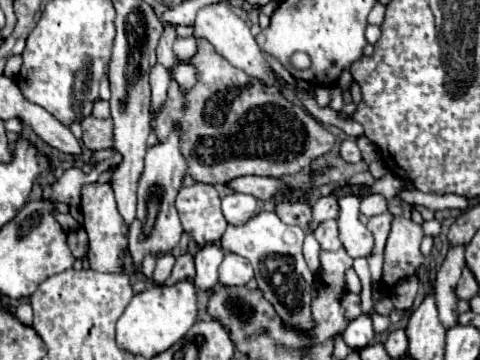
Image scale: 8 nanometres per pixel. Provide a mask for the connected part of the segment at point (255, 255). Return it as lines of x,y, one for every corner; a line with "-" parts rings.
260,212
244,226
228,226
220,240
224,250
244,256
254,266
258,288
262,296
274,306
284,326
296,332
310,332
316,326
312,316
312,300
318,290
318,280
306,266
302,242
304,230
300,226
284,224
272,212

